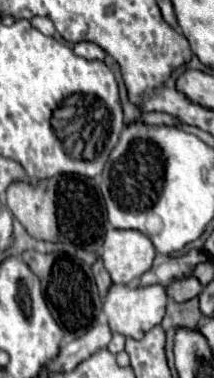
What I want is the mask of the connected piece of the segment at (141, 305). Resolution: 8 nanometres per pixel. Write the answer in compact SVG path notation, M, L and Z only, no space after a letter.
M110 284L110 290L104 298L104 314L108 318L108 324L112 332L124 334L128 338L142 338L152 326L160 324L166 312L168 292L164 286L152 284L152 286L128 286L128 284Z

